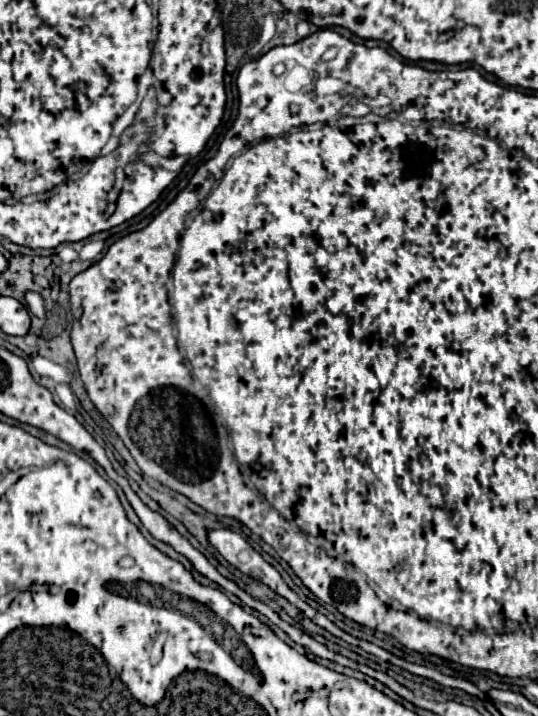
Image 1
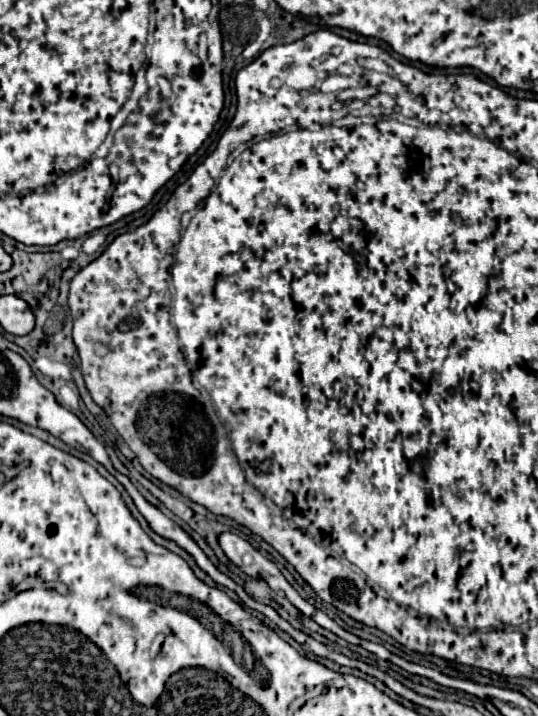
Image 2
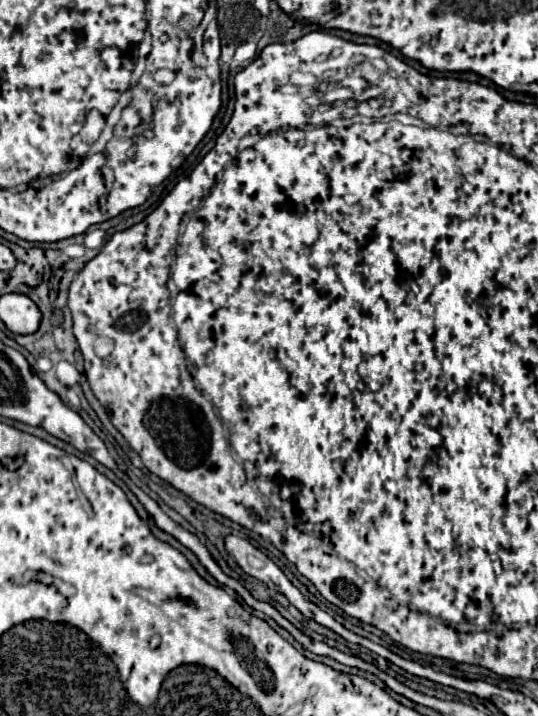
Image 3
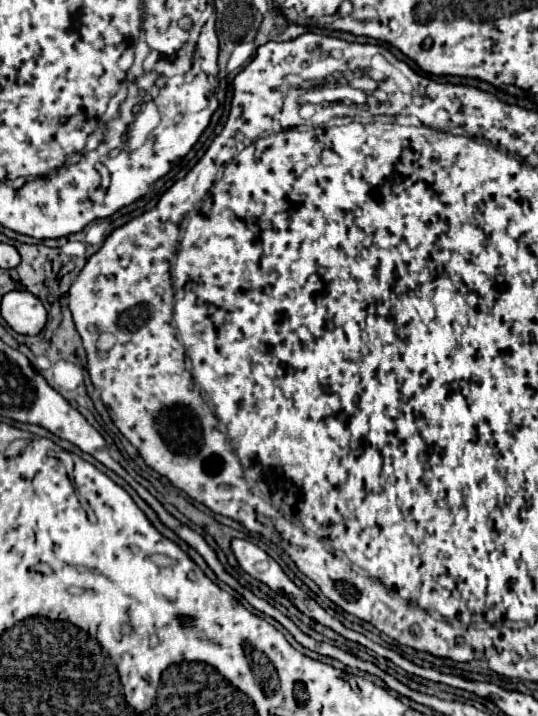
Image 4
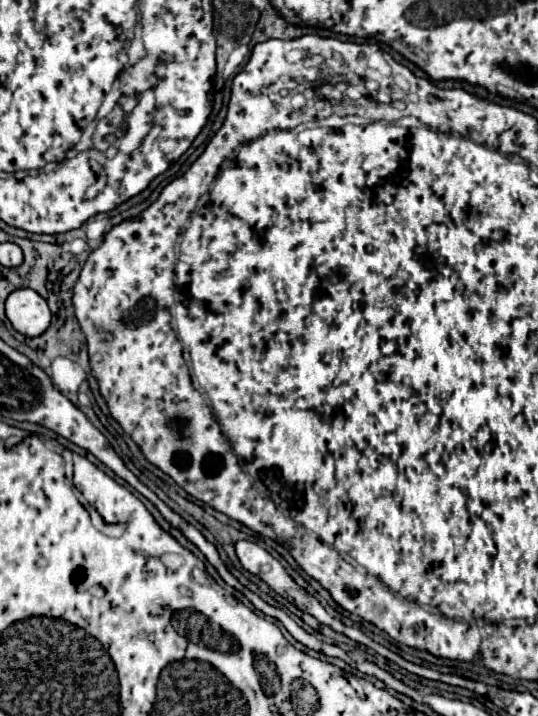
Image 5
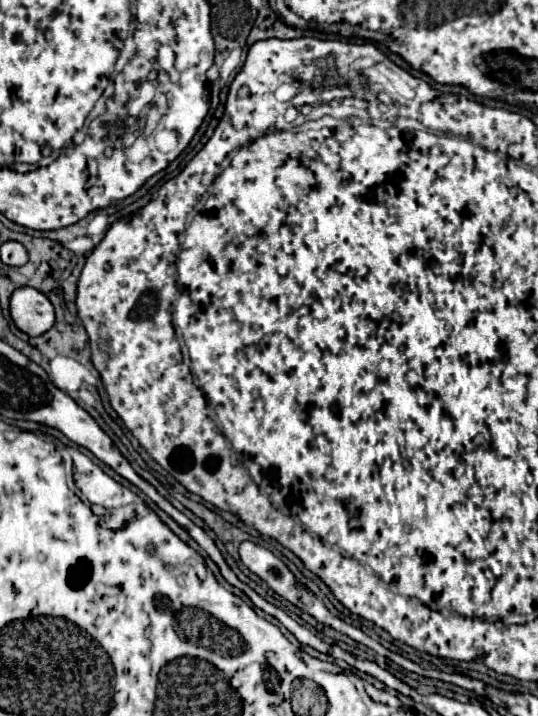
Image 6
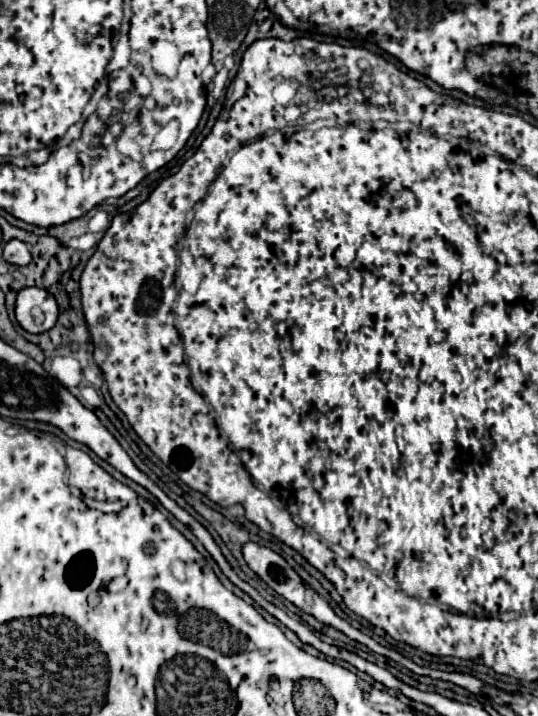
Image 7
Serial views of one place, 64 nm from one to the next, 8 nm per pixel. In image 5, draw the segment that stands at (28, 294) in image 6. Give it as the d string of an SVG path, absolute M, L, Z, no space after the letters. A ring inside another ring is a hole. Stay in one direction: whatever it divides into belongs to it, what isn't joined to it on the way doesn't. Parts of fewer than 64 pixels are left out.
M22 288L6 298L6 318L16 332L24 336L40 336L50 326L52 314L42 296L30 288Z

